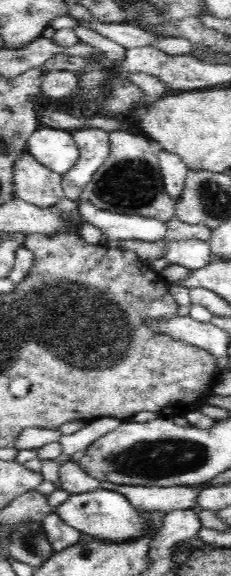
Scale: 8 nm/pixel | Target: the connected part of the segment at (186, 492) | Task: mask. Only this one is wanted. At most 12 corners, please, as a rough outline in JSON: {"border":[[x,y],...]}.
{"border":[[104,481],[139,512],[195,509],[205,483],[157,487]]}

